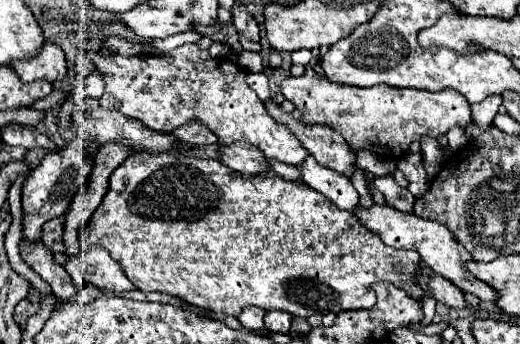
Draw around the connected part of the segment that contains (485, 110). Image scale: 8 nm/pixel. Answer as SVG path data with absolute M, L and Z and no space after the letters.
M489 96L489 100L483 100L481 104L473 106L473 118L477 120L477 124L481 124L481 132L485 132L491 126L499 106L501 106L501 96Z

